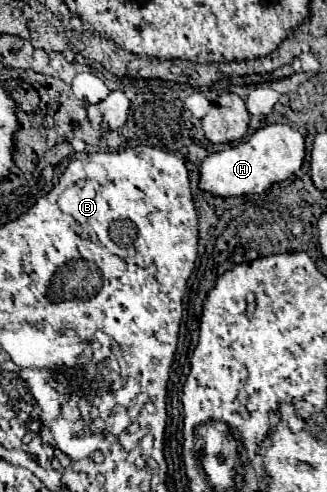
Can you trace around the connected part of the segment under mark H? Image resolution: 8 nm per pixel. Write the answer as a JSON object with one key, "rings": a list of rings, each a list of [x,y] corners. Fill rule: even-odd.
{"rings":[[[269,124],[251,134],[249,140],[243,140],[235,146],[229,146],[221,152],[209,154],[201,160],[199,166],[199,188],[223,198],[261,194],[271,184],[283,182],[293,176],[305,158],[305,140],[303,136],[287,124]]]}

